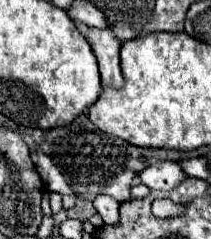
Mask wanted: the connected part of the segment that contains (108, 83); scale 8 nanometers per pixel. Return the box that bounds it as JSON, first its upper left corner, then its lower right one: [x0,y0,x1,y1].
[77,23,123,89]

